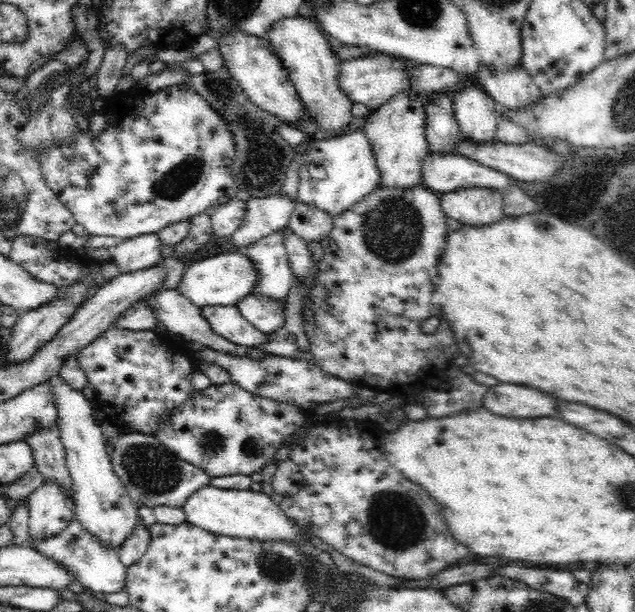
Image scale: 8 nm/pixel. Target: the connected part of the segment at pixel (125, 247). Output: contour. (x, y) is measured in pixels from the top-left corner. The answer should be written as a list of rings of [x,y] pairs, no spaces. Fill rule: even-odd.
[[[159,233],[119,241],[119,244],[111,248],[111,260],[116,262],[122,273],[131,273],[156,265],[161,258],[161,246]]]

